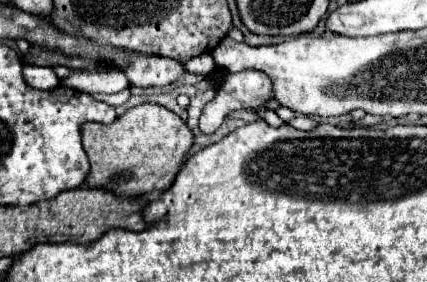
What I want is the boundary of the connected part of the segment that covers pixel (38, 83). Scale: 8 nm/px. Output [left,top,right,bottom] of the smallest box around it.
[23,66,61,90]

